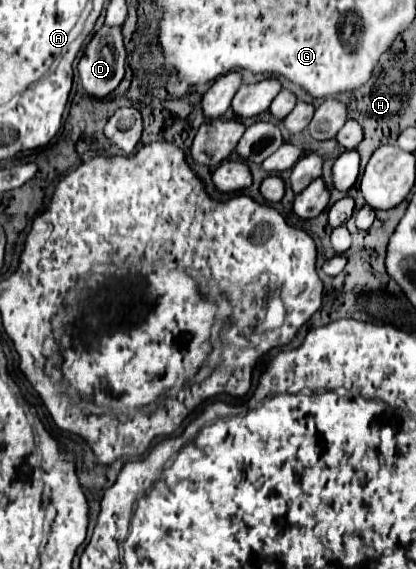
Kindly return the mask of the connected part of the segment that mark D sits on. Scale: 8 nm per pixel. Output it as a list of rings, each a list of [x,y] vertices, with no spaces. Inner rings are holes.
[[[102,26],[78,62],[78,74],[84,90],[90,96],[106,98],[124,78],[126,50],[122,34],[116,28]]]

